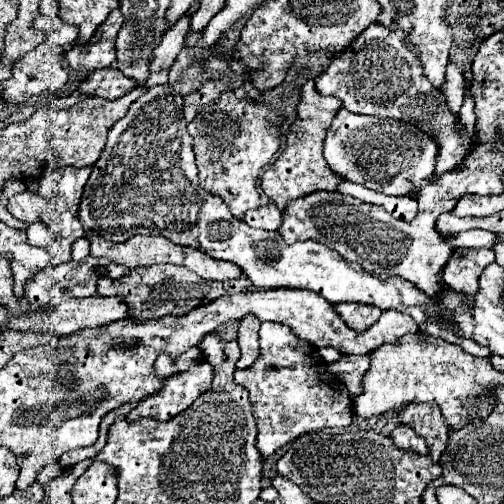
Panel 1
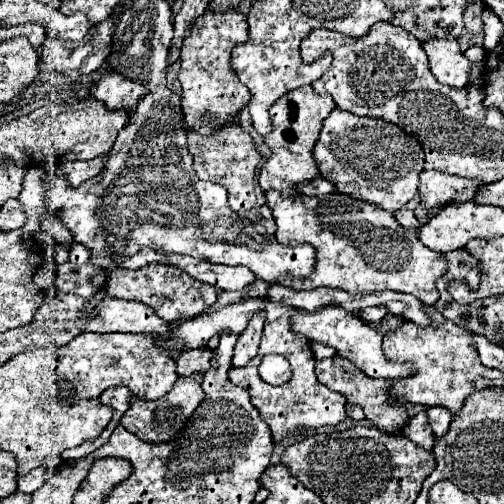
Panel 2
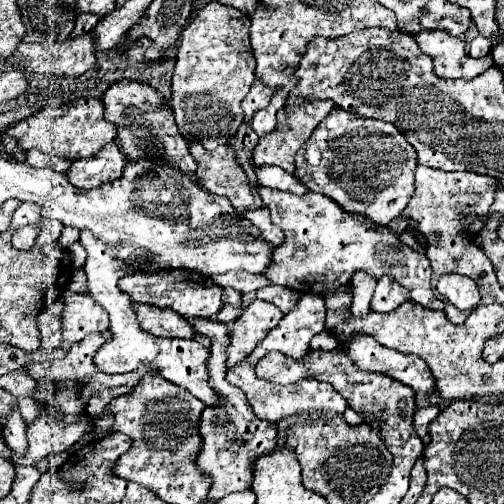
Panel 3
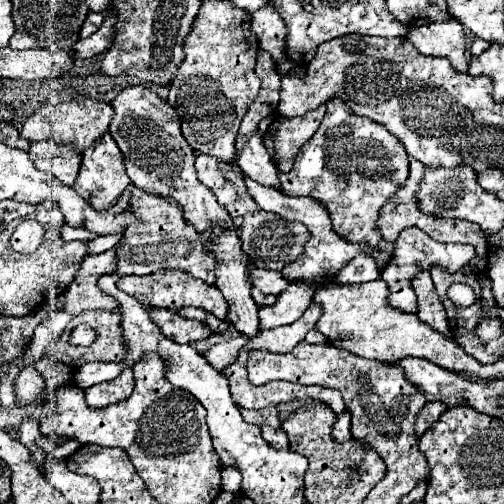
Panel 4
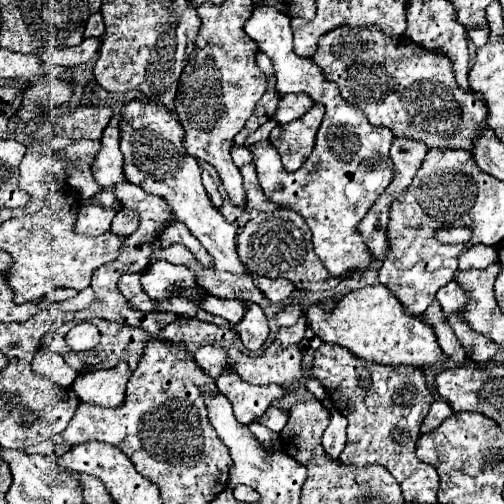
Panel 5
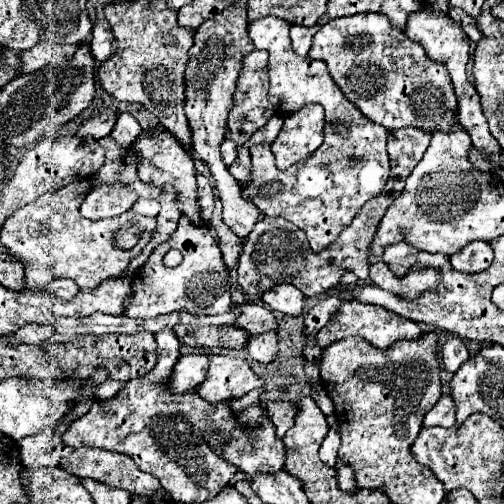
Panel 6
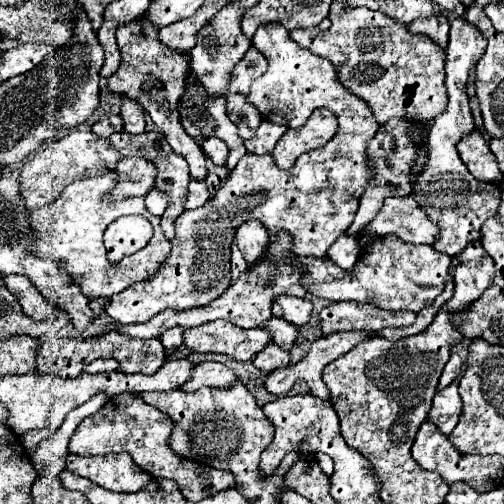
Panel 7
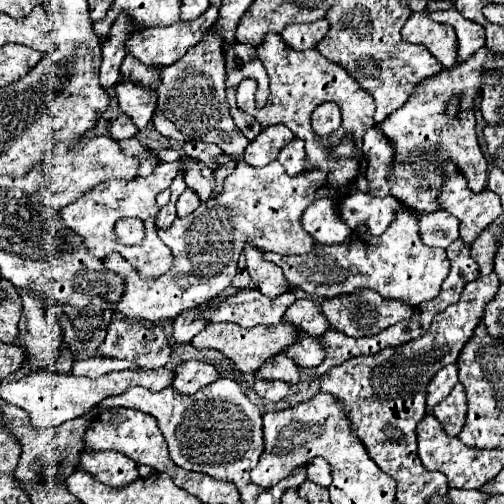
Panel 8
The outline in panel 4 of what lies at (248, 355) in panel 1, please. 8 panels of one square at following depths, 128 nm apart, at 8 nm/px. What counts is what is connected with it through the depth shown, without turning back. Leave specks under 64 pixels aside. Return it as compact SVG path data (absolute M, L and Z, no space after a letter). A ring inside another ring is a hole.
M290 284L278 296L274 306L260 308L260 330L296 322L304 314L304 308L308 308L314 290L316 288L312 288L310 284ZM238 336L228 342L220 342L220 344L210 346L208 350L202 352L202 356L208 360L208 364L212 368L222 372L228 364L232 364L232 360L236 360L236 356L244 344L246 344L246 336Z

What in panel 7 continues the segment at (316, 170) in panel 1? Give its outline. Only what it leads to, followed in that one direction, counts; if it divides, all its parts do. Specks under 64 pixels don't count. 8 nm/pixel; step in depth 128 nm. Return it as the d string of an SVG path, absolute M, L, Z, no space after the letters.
M316 108L308 122L302 128L290 128L276 144L272 158L282 168L288 170L294 166L296 158L308 150L322 148L338 128L338 120L326 108Z

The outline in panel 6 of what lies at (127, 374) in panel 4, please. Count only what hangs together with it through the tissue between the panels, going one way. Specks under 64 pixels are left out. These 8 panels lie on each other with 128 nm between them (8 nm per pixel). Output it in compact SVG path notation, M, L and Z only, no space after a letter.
M106 380L104 384L96 386L96 396L100 400L110 400L112 396L116 396L120 390L122 390L124 382L116 382L116 380Z

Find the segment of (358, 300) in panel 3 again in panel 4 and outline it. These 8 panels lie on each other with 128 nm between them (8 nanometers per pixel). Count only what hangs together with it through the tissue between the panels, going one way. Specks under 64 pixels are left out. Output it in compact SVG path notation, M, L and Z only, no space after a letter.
M360 254L352 258L344 268L340 268L340 272L336 272L338 284L354 284L376 278L380 278L380 272L372 254Z

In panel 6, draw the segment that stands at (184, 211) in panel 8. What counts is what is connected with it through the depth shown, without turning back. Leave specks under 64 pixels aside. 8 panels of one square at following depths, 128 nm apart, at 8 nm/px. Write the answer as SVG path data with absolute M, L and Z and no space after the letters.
M198 176L196 182L198 182L198 200L200 200L200 208L202 208L204 212L208 212L208 210L214 206L214 194L212 194L210 180L208 180L206 176Z

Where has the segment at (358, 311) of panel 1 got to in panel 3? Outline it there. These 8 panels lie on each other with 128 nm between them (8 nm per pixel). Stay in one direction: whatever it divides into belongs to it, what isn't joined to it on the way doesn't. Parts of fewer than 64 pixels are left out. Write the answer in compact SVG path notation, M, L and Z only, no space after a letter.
M384 276L378 280L370 308L374 312L392 312L406 300L408 300L408 290L400 284L396 284L396 280Z

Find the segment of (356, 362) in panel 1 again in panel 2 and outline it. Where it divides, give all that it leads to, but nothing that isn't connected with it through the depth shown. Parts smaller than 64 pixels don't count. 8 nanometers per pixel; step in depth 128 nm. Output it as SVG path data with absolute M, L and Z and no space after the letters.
M332 356L332 358L326 358L326 360L316 360L316 376L330 390L334 390L338 394L344 394L344 398L350 404L360 404L364 408L366 420L370 420L378 430L382 430L386 434L402 434L404 426L408 424L406 406L388 396L390 394L391 379L368 378L350 360L340 358L340 356Z

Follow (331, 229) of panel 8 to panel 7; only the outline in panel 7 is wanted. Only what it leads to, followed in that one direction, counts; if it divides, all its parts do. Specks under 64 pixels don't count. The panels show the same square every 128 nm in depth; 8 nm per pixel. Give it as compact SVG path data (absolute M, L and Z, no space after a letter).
M342 234L342 236L328 248L328 256L330 256L332 260L336 260L336 264L340 264L342 268L348 268L348 270L354 268L356 258L358 258L358 252L360 252L358 240L352 238L352 236L346 236L346 234Z

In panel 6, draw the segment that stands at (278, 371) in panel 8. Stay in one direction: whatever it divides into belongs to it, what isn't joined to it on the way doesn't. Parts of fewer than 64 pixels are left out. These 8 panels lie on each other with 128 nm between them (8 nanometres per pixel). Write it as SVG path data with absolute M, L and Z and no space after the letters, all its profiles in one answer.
M266 332L266 334L250 336L246 350L248 350L250 358L256 360L256 362L262 362L262 364L274 362L276 356L278 356L278 338L276 338L276 332Z

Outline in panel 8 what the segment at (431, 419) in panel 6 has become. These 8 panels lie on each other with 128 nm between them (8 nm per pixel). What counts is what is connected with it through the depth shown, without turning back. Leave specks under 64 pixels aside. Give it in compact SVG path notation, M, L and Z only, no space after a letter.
M456 384L454 390L450 392L450 396L434 406L432 414L440 420L440 424L444 426L448 436L458 436L460 430L464 428L464 420L466 420L466 394L464 394L464 386Z

